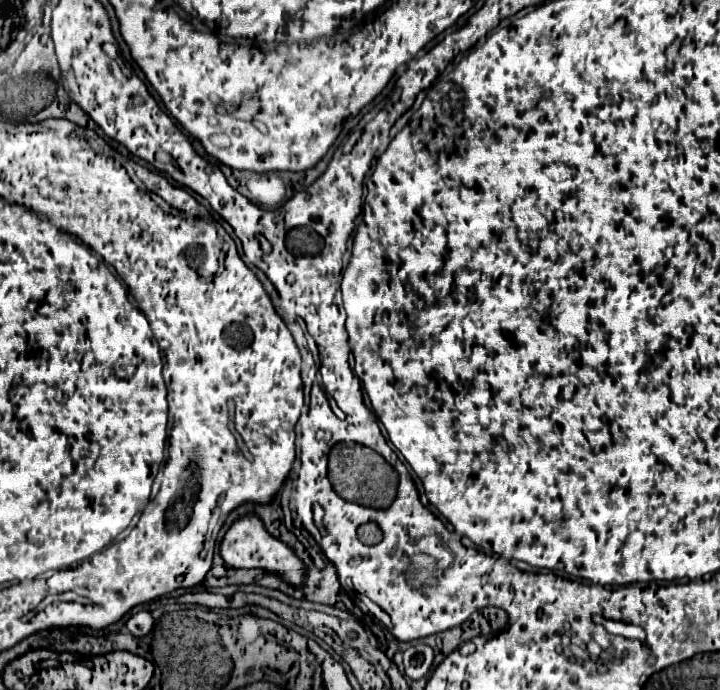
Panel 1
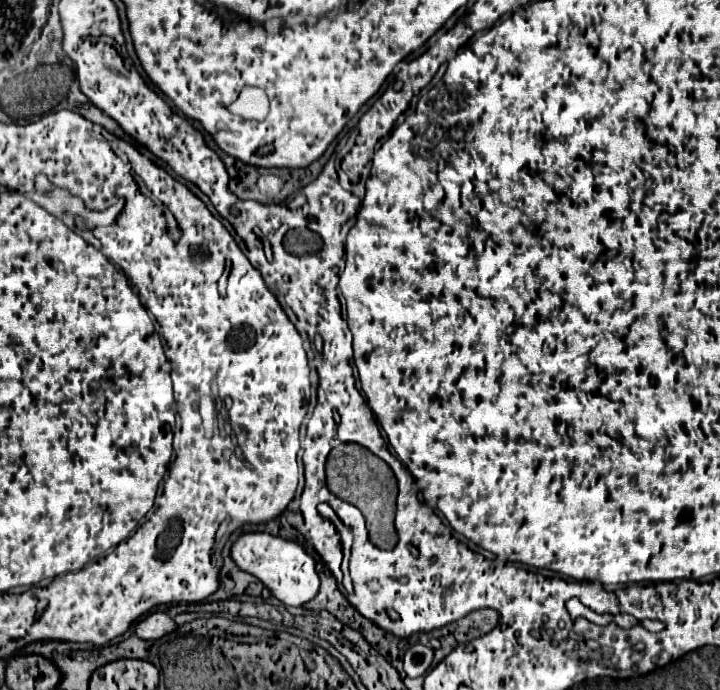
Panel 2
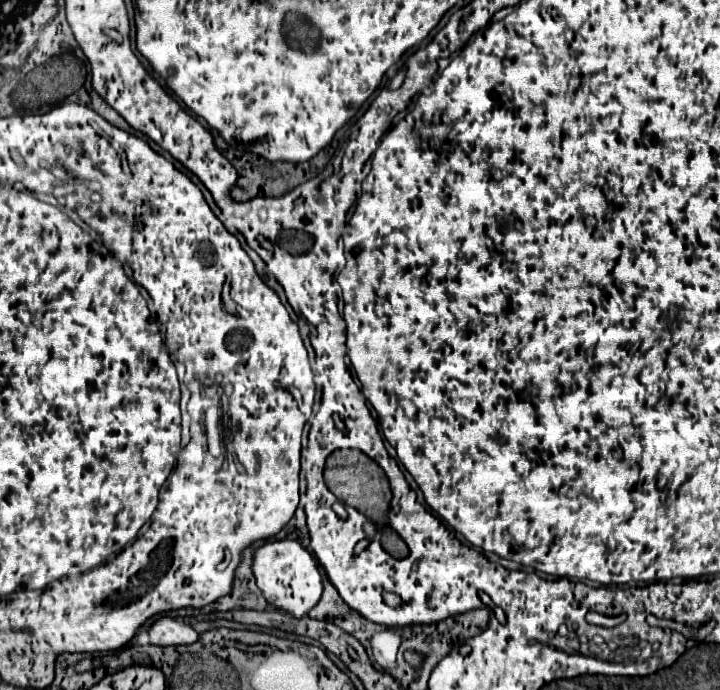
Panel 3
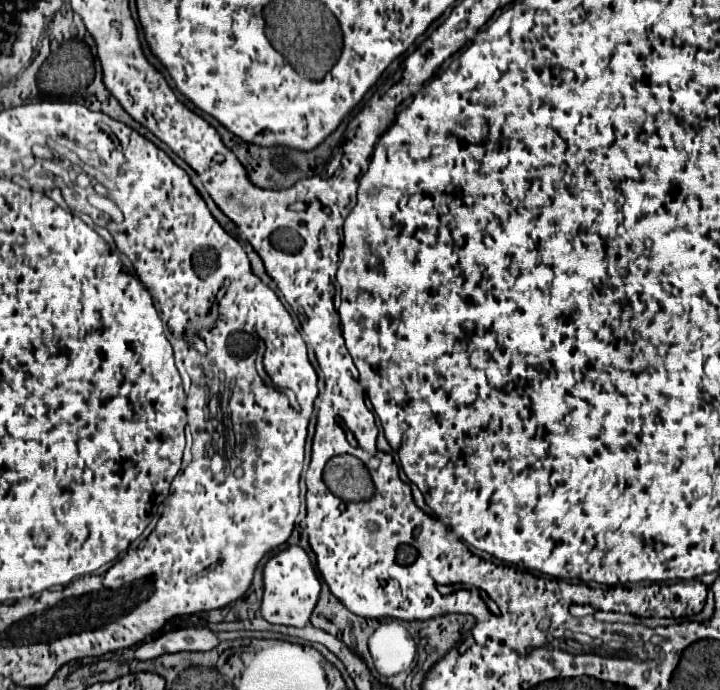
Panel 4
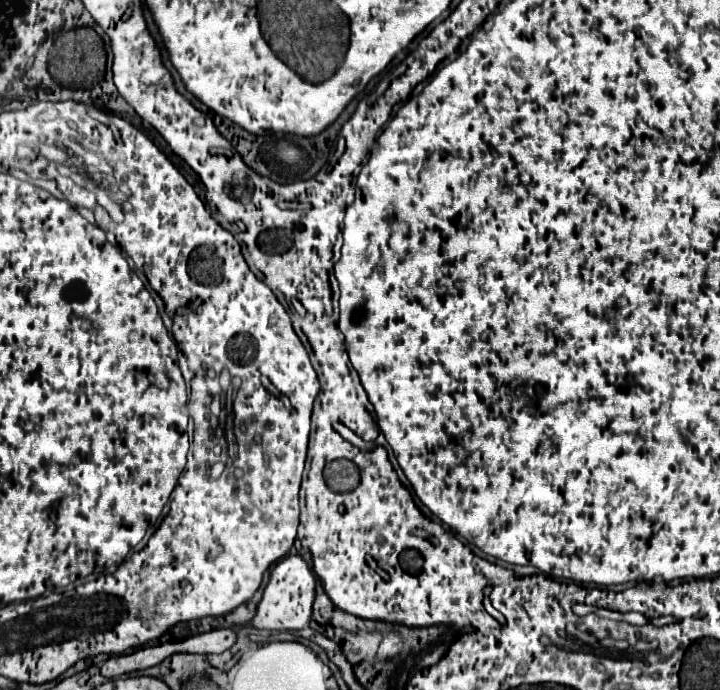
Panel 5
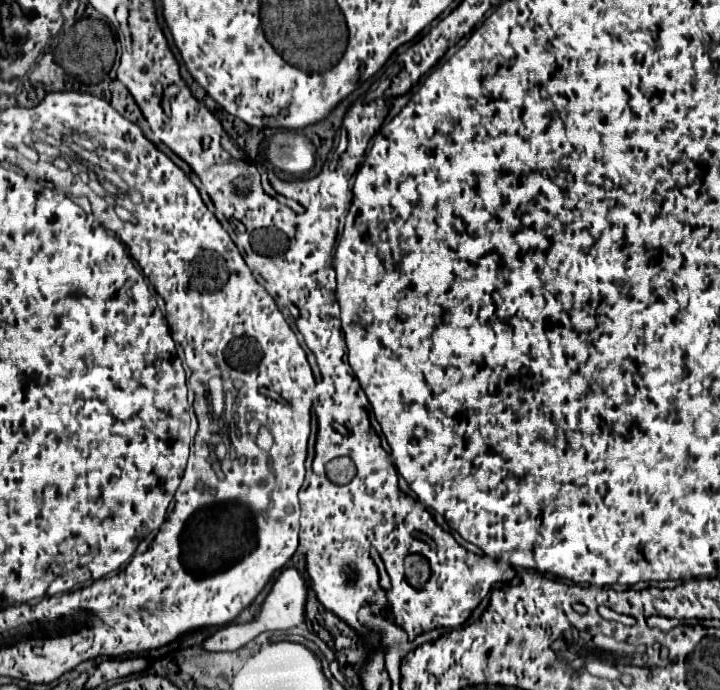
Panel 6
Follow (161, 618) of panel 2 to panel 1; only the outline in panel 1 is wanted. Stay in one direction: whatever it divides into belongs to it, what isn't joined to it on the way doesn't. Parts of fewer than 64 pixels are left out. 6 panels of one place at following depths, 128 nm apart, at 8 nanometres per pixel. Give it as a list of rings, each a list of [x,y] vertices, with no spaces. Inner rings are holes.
[[[140,610],[134,616],[130,616],[130,620],[126,622],[126,628],[134,636],[146,636],[154,628],[154,618],[152,618],[152,614],[148,610]]]

